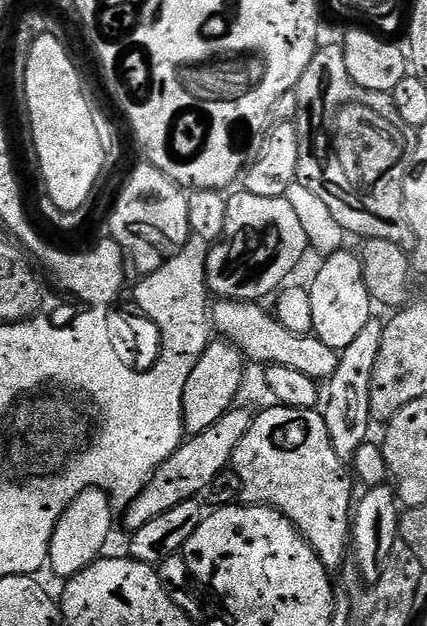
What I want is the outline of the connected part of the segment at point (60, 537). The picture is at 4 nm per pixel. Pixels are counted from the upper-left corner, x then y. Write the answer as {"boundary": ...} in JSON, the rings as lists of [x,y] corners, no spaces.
{"boundary":[[[88,488],[83,490],[63,510],[55,530],[51,534],[49,543],[49,559],[47,561],[48,571],[53,571],[55,575],[68,578],[79,574],[87,566],[91,566],[102,555],[105,543],[109,540],[109,535],[113,532],[113,511],[115,505],[109,499],[109,494],[102,488]]]}

